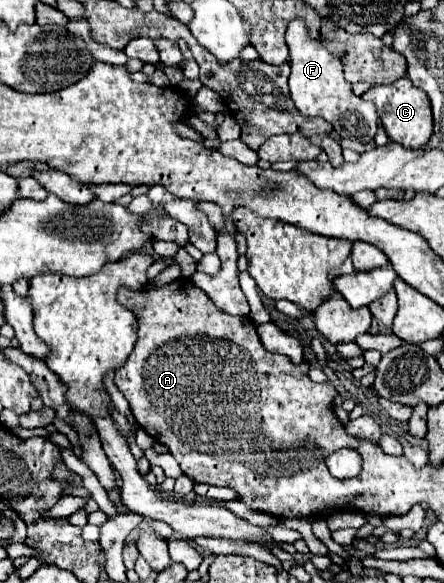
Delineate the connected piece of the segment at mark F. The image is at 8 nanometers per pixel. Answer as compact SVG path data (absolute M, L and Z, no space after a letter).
M303 19L289 21L285 41L289 47L289 65L291 65L291 75L289 75L291 99L295 107L301 111L301 115L323 117L325 121L333 125L339 137L359 139L361 143L373 141L375 131L377 131L375 105L363 101L351 91L351 85L343 79L341 61L335 55L327 53L321 41L309 37L307 23Z

